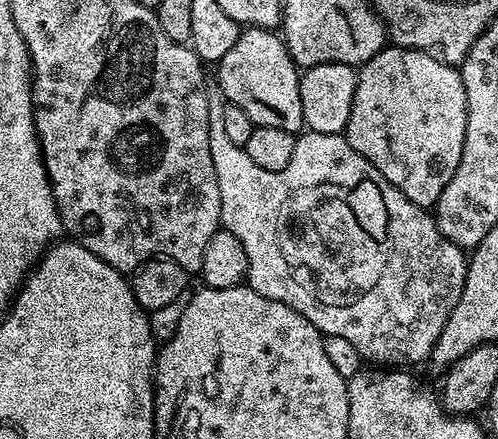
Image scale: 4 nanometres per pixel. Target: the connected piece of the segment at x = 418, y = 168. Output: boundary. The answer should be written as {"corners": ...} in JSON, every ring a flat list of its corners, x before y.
{"corners":[[385,46,374,58,359,65,354,90,354,106,350,106,350,118,343,135,410,202,419,208,431,209,442,198,446,182,454,178,458,162,462,158,462,142,466,138,468,103,466,90,459,71,453,65,427,51,418,48]]}

